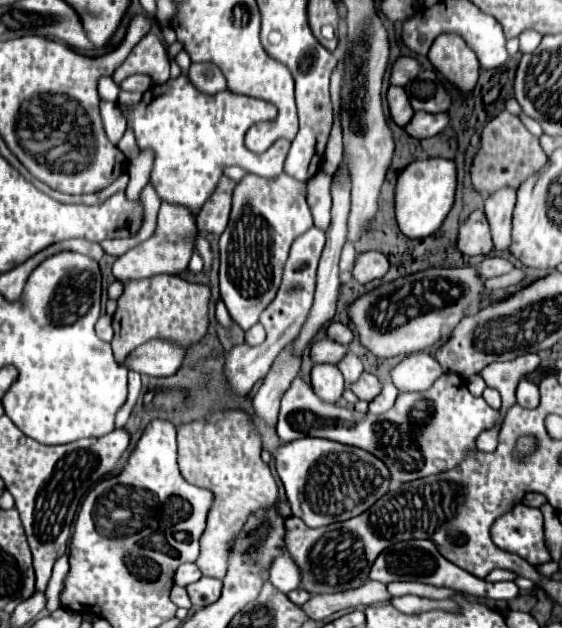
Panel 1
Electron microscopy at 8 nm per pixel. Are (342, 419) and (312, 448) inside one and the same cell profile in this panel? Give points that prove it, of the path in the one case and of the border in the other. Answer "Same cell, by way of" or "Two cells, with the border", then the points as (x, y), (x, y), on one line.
Two cells, with the border (282, 444), (291, 443), (304, 437), (331, 439), (344, 445), (361, 447), (380, 459)

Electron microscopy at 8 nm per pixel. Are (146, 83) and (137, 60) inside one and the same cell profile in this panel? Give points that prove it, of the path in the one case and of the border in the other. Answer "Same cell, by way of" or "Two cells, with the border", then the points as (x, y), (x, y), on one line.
Two cells, with the border (119, 84), (124, 79), (126, 79), (126, 77), (135, 74), (144, 74), (150, 76), (152, 78), (153, 84)

